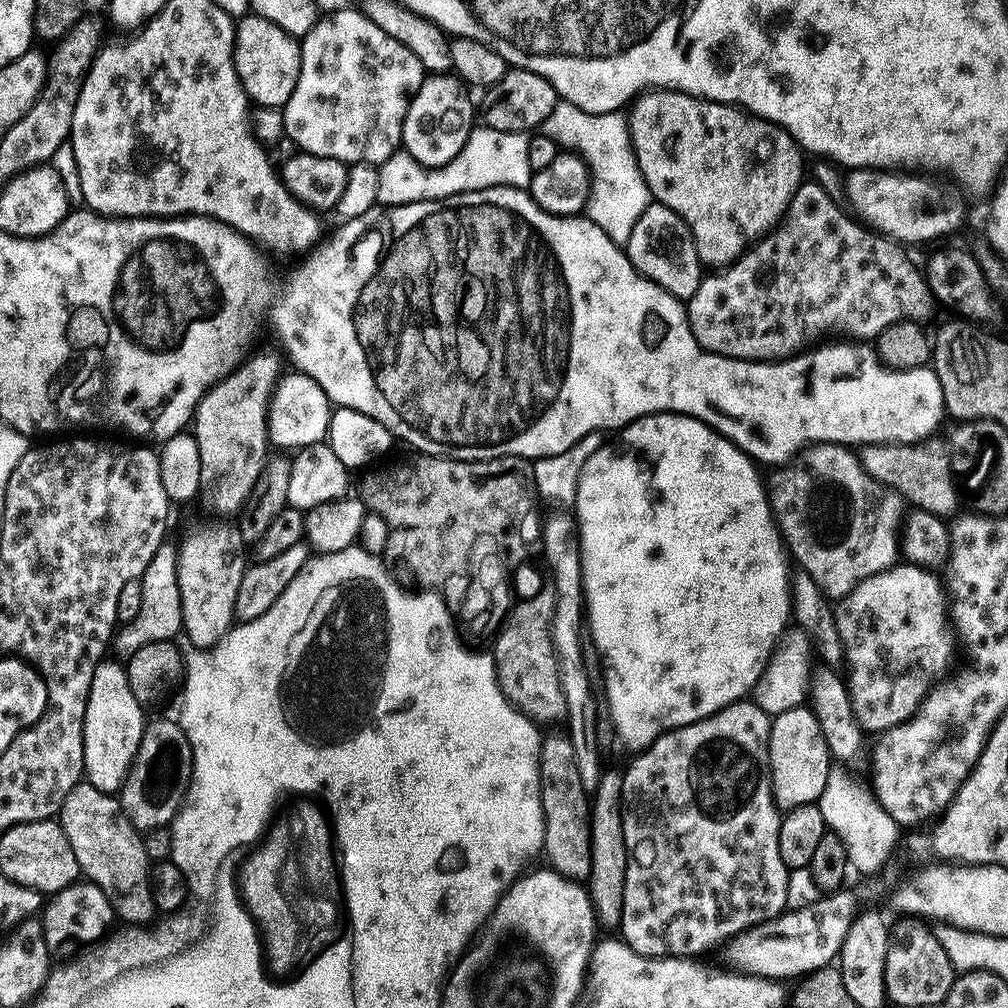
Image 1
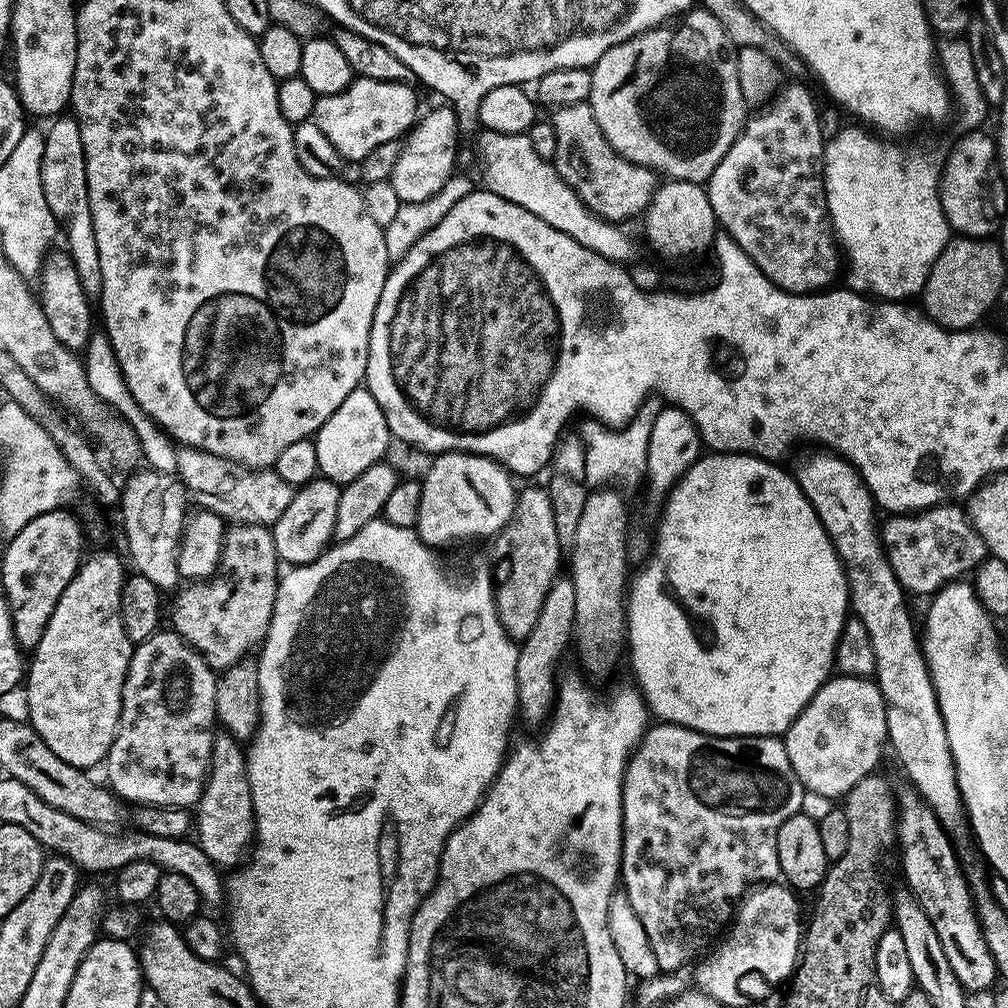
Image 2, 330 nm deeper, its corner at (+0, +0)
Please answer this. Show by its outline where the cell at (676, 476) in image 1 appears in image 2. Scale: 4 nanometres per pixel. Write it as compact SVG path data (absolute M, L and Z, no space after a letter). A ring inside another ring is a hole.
M738 452L704 454L684 472L672 491L668 493L660 516L660 529L655 529L650 557L640 573L633 575L626 592L626 652L632 655L632 668L636 671L635 687L639 688L648 711L653 717L670 724L681 724L711 736L778 736L802 714L814 694L829 679L836 662L836 647L850 616L848 583L838 554L819 526L808 528L816 520L814 506L798 486L798 482L771 460Z

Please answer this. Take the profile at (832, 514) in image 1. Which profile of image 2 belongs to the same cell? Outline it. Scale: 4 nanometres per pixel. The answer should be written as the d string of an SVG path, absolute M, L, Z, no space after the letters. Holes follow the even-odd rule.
M959 503L937 504L921 512L892 514L887 519L880 528L880 538L905 593L931 597L944 585L959 581L963 572L976 570L988 556L988 548Z

